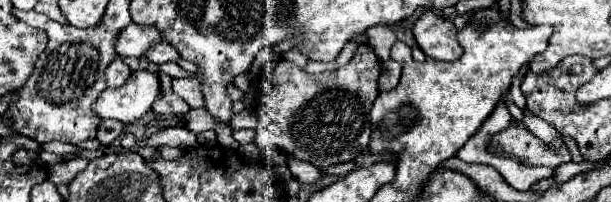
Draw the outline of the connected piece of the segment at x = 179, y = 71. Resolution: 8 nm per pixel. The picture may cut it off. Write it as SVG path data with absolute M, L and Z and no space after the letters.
M166 62L166 64L160 64L160 72L168 74L170 78L182 78L182 76L192 76L188 74L184 68L180 68L176 62Z

